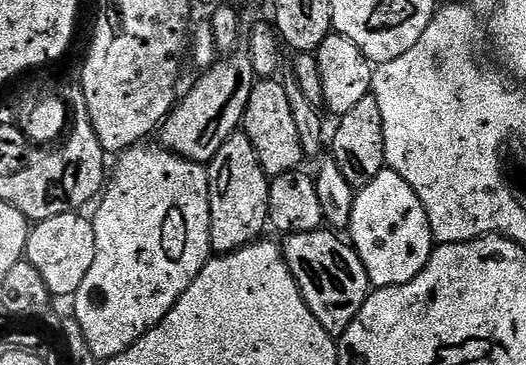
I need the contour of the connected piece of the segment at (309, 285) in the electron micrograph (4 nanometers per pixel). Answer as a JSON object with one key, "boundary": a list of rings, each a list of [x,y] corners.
{"boundary":[[[327,228],[315,231],[288,234],[282,239],[281,249],[297,288],[309,304],[313,316],[321,323],[321,328],[333,336],[341,336],[353,324],[361,304],[365,304],[367,295],[373,287],[365,272],[365,264],[357,256],[354,246],[343,242],[338,233]]]}

